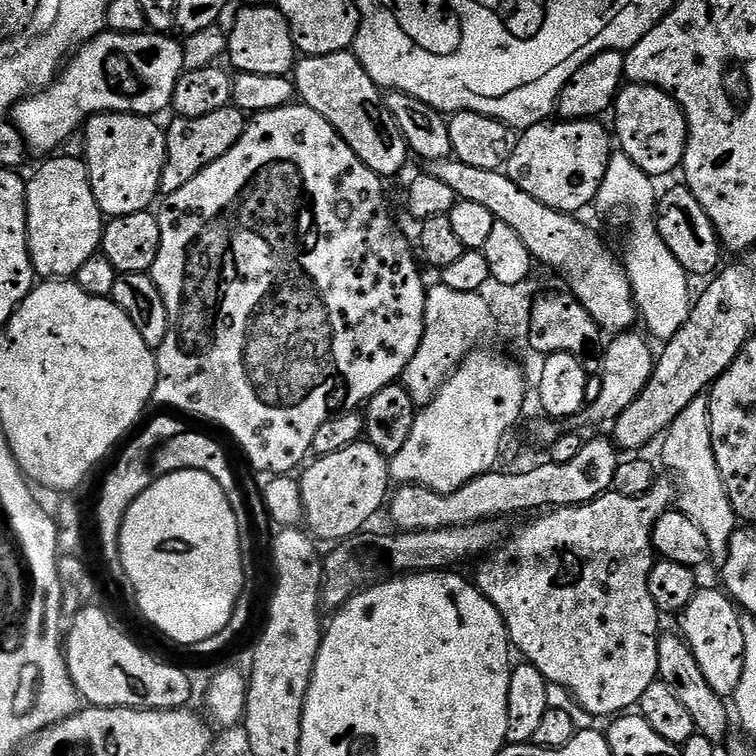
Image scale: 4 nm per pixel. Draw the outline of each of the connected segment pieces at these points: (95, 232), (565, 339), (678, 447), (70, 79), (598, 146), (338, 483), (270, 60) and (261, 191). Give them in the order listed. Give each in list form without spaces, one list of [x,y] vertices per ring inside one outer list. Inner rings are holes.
[[[56,154],[27,181],[28,252],[40,278],[72,278],[86,258],[100,252],[106,217],[94,198],[88,165],[83,159]]]
[[[548,292],[536,296],[530,314],[530,334],[527,347],[540,352],[541,357],[554,354],[574,354],[578,362],[589,370],[596,370],[602,364],[602,329],[594,318],[590,318],[590,310],[578,302],[578,298],[564,292]]]
[[[707,395],[694,398],[694,402],[690,402],[690,406],[686,406],[686,410],[682,410],[682,414],[678,414],[678,418],[674,418],[674,422],[668,427],[667,432],[663,433],[663,440],[664,445],[661,446],[660,452],[664,455],[665,466],[673,472],[671,475],[678,485],[679,512],[686,514],[686,518],[690,518],[696,523],[698,530],[702,530],[702,534],[706,534],[708,551],[713,557],[723,558],[727,556],[728,543],[738,527],[738,517],[734,506],[730,502],[730,498],[726,494],[726,486],[722,482],[722,474],[718,474],[718,462],[714,458],[714,450],[712,449],[710,406],[708,405]]]
[[[105,30],[94,39],[87,40],[61,67],[56,79],[47,88],[41,88],[25,96],[12,109],[11,123],[15,124],[17,130],[22,134],[22,138],[28,143],[29,153],[55,153],[59,149],[56,148],[59,144],[60,147],[67,145],[68,141],[77,135],[81,125],[91,116],[98,116],[101,112],[130,112],[134,116],[152,118],[157,115],[155,112],[160,112],[163,108],[167,109],[172,103],[174,86],[178,82],[178,78],[185,73],[184,45],[179,39],[176,41],[171,40],[172,38],[171,35],[157,34],[151,30],[134,34]]]
[[[599,119],[552,123],[535,124],[519,133],[506,171],[515,184],[530,194],[530,198],[559,212],[576,214],[579,208],[595,201],[598,186],[602,186],[606,166],[614,151],[614,140],[609,129],[607,132],[600,125]]]
[[[370,443],[351,444],[338,454],[315,457],[299,473],[298,481],[307,531],[317,541],[339,542],[363,533],[376,511],[385,507],[390,496],[390,460]]]
[[[275,6],[241,7],[239,11],[232,20],[232,29],[226,32],[226,60],[233,64],[236,72],[288,76],[298,63],[298,49],[287,18]]]
[[[293,102],[283,104],[281,108],[268,108],[265,112],[255,113],[245,123],[242,138],[238,138],[238,142],[229,152],[222,154],[222,158],[218,158],[210,166],[206,166],[206,170],[202,170],[198,174],[198,178],[190,178],[190,182],[186,182],[186,186],[182,186],[182,190],[174,190],[174,194],[163,197],[162,203],[164,205],[158,208],[162,242],[158,246],[158,258],[154,258],[154,266],[150,275],[152,281],[158,286],[158,294],[162,294],[162,302],[166,302],[168,329],[162,346],[155,349],[156,368],[160,372],[160,377],[156,380],[156,389],[152,395],[153,401],[157,405],[159,403],[165,404],[168,407],[165,409],[175,410],[180,414],[189,412],[192,416],[201,416],[202,419],[209,420],[210,423],[217,424],[220,428],[225,428],[236,439],[237,446],[248,455],[249,462],[258,471],[270,471],[268,473],[275,477],[295,473],[309,459],[312,443],[314,442],[314,433],[321,428],[322,422],[326,422],[331,416],[340,415],[341,412],[359,409],[371,396],[378,394],[378,390],[397,383],[401,379],[403,371],[406,370],[407,363],[414,358],[415,351],[418,350],[418,346],[422,342],[423,315],[426,313],[427,291],[426,283],[424,284],[423,278],[420,277],[421,265],[418,263],[413,241],[411,244],[404,237],[403,230],[396,225],[396,220],[392,217],[391,210],[388,209],[388,200],[384,197],[384,184],[385,181],[382,177],[366,166],[366,162],[362,162],[361,158],[354,154],[354,150],[339,136],[334,126],[326,118],[316,113],[314,109],[308,108],[303,102]]]

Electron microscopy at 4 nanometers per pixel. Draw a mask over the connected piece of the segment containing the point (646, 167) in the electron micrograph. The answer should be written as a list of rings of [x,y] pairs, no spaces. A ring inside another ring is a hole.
[[[628,82],[621,87],[620,93],[616,95],[615,112],[616,132],[614,128],[614,136],[618,141],[619,151],[625,152],[630,158],[634,158],[634,162],[638,162],[638,166],[642,166],[642,170],[647,176],[661,178],[660,176],[674,171],[675,168],[677,171],[683,165],[686,153],[690,148],[688,142],[688,119],[684,117],[684,111],[677,106],[676,101],[671,96],[665,94],[660,88],[655,88],[649,84]]]

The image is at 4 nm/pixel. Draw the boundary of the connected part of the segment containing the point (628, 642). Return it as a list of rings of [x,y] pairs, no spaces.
[[[656,479],[652,489],[641,496],[623,496],[609,490],[603,496],[599,496],[597,500],[590,501],[589,504],[545,511],[543,514],[529,519],[532,521],[525,528],[518,529],[516,536],[510,537],[504,545],[501,543],[499,546],[493,547],[492,551],[479,561],[481,564],[476,568],[474,583],[478,591],[484,595],[485,600],[489,600],[493,608],[496,608],[498,614],[504,619],[504,624],[508,627],[511,647],[515,651],[517,648],[524,655],[521,657],[527,663],[533,664],[548,679],[549,684],[557,684],[565,688],[593,718],[600,718],[600,716],[616,718],[635,709],[639,705],[642,694],[646,694],[646,690],[658,678],[658,642],[662,632],[660,629],[662,614],[654,606],[654,598],[650,598],[648,579],[654,563],[652,531],[660,515],[669,511],[674,504],[674,484],[671,479],[668,480]]]

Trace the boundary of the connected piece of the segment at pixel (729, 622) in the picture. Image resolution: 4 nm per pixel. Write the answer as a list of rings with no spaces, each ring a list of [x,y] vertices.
[[[701,587],[694,594],[694,598],[684,607],[679,617],[679,631],[690,646],[694,658],[698,658],[698,666],[702,666],[706,682],[710,682],[710,690],[714,690],[721,698],[728,698],[735,692],[742,678],[742,622],[737,605],[719,587],[717,588]]]

